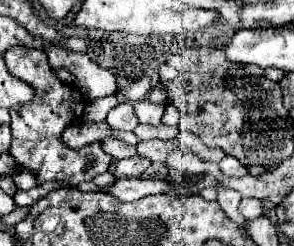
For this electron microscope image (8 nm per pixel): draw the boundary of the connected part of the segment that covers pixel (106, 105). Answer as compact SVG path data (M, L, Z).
M116 95L97 98L90 102L84 111L90 111L89 118L93 122L104 121L109 111L118 104Z

